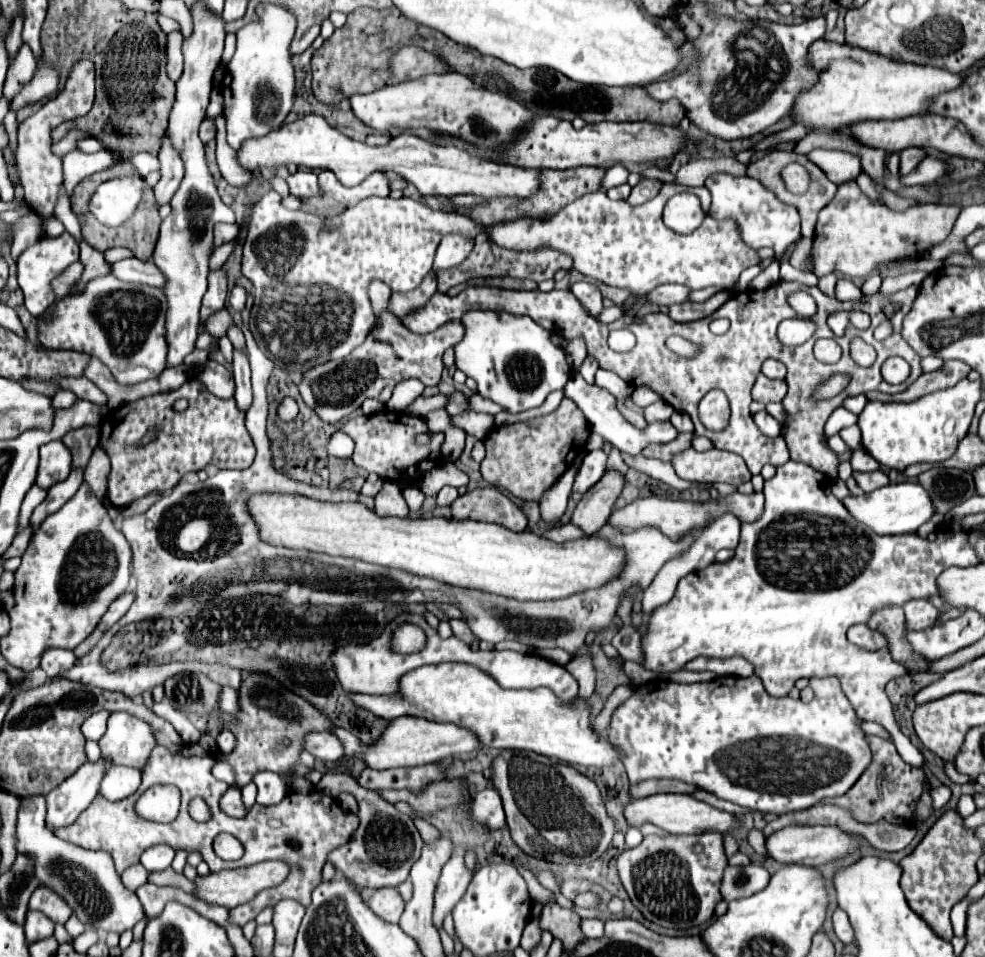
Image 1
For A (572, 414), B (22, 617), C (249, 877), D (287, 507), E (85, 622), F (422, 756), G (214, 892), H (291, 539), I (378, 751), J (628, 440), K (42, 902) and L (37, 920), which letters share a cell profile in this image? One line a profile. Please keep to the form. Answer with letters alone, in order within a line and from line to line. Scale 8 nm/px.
A
B E
C G
D H
F I
J
K
L

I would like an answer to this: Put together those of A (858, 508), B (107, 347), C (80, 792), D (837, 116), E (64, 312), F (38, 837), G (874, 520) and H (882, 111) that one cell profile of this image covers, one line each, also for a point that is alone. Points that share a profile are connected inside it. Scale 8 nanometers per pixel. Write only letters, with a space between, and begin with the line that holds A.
A G
B E
C
D H
F

